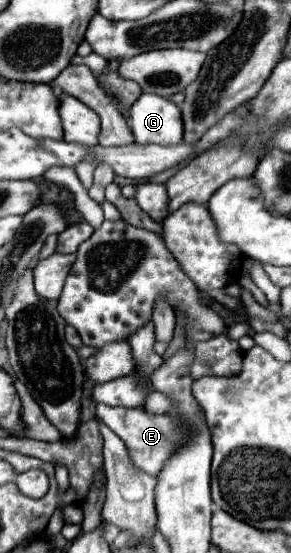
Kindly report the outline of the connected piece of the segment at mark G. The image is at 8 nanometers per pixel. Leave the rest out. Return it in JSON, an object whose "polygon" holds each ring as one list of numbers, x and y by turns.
{"polygon":[[141,94,131,106,131,132,137,144,177,144,183,140,179,106,157,94]]}

